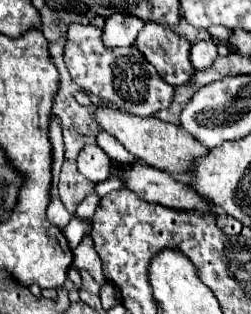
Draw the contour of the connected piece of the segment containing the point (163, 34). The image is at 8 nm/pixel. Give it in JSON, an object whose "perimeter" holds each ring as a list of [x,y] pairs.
{"perimeter":[[[146,23],[134,45],[172,87],[188,83],[196,73],[190,63],[190,43],[184,37],[178,37],[170,27]]]}

